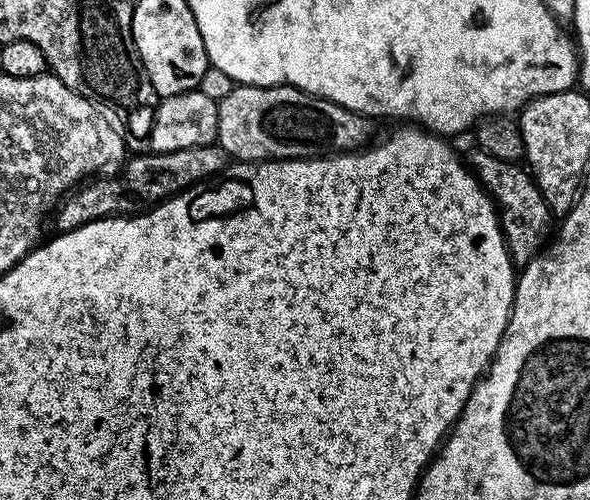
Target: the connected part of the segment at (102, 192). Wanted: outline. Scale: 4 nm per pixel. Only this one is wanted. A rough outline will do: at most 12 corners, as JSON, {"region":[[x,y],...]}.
{"region":[[212,143],[126,158],[56,208],[58,232],[157,206],[227,165]]}

